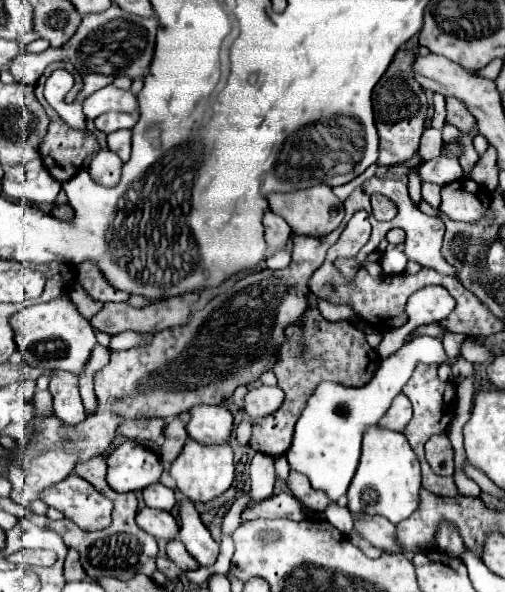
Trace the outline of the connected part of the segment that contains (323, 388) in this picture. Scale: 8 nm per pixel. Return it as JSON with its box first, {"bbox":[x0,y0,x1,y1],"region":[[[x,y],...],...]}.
{"bbox":[286,336,448,500],"region":[[[416,336],[392,356],[384,358],[370,384],[362,388],[322,382],[310,396],[300,420],[296,422],[292,446],[286,452],[290,468],[300,470],[300,474],[306,474],[310,484],[318,490],[326,490],[332,500],[340,500],[346,494],[359,464],[360,442],[366,426],[378,424],[378,420],[390,408],[394,396],[398,396],[404,384],[410,380],[416,364],[442,364],[446,360],[448,356],[442,348],[440,338]]]}

